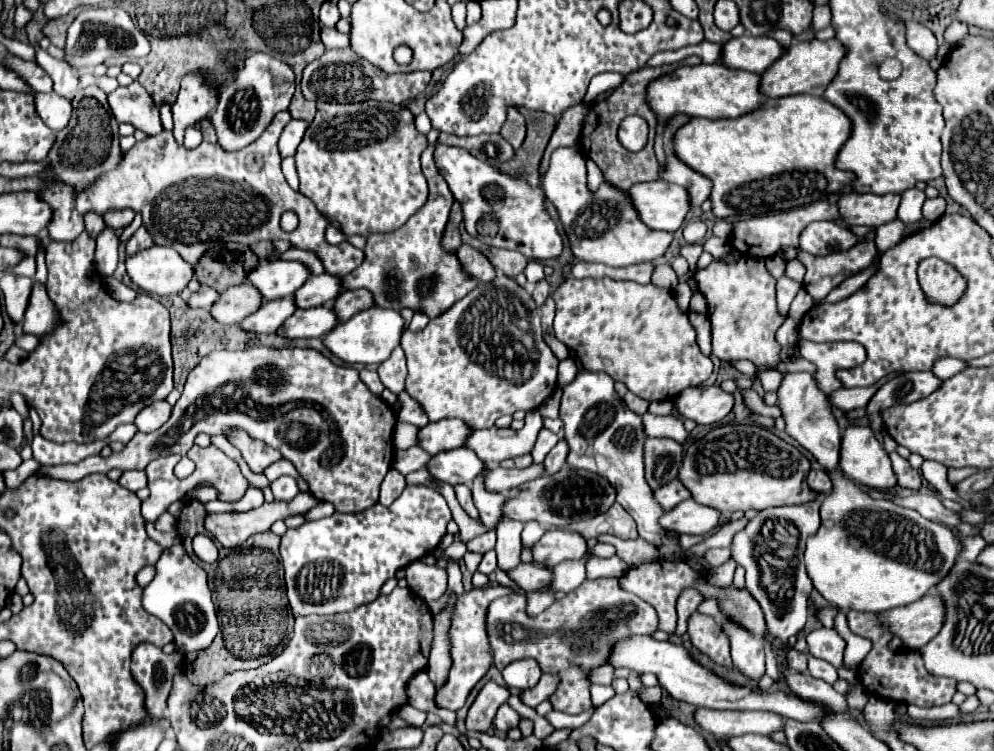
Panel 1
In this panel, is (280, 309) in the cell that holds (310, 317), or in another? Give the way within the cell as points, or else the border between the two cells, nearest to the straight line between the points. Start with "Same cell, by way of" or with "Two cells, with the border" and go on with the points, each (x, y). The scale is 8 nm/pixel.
Two cells, with the border (277, 333), (280, 326), (297, 309)

